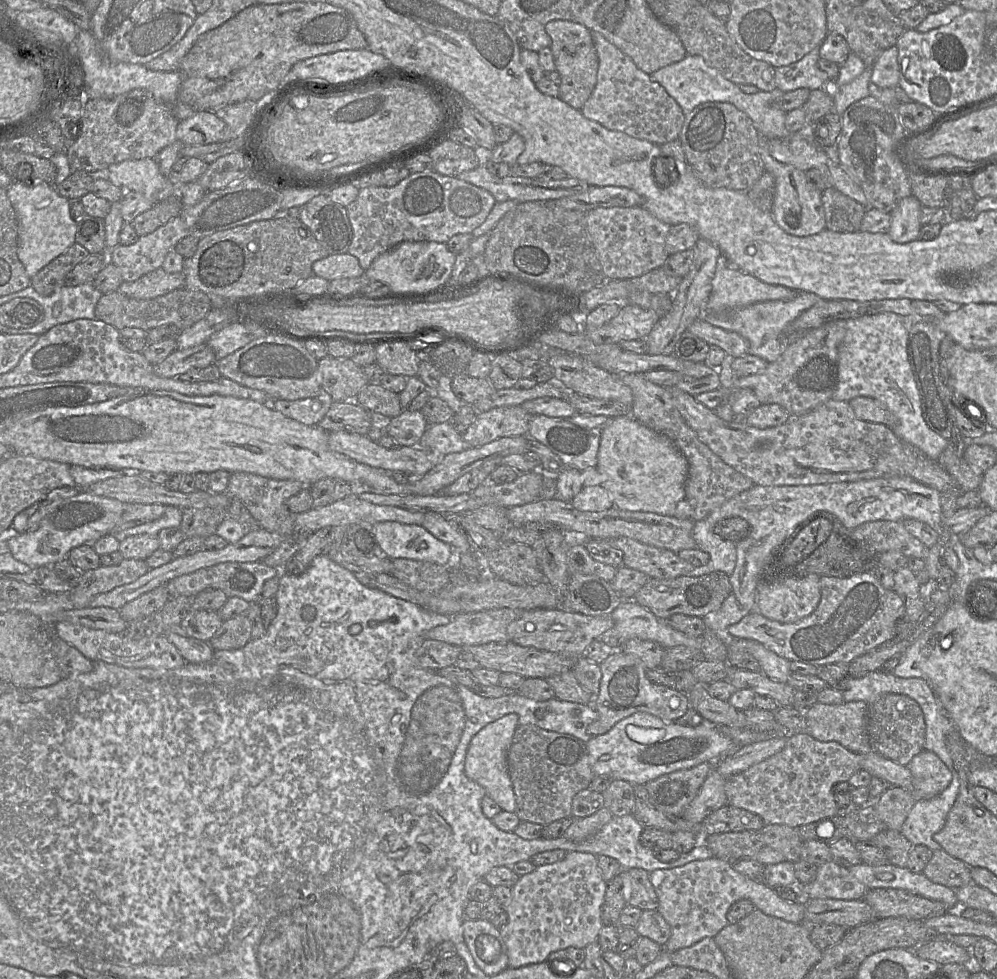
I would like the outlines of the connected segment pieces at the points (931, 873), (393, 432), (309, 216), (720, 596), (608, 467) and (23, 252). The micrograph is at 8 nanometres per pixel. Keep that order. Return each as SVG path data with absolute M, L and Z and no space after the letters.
M943 849L933 851L922 873L932 882L955 890L972 882L971 868Z
M404 409L399 416L391 419L387 435L400 447L413 447L418 446L426 429L427 421L422 411Z
M321 193L301 207L299 220L309 228L328 254L348 252L352 227L346 207L334 203Z
M715 571L699 577L680 576L672 579L648 579L635 594L633 601L662 620L667 620L674 614L703 618L708 613L718 610L731 593L729 576L723 572Z
M631 415L610 418L602 427L597 458L596 467L603 476L603 485L610 493L614 507L674 516L677 503L685 498L684 487L688 477L687 459L669 437L645 427Z
M12 182L7 188L7 196L18 222L18 258L32 278L75 243L76 221L70 216L71 201L48 183L27 185Z

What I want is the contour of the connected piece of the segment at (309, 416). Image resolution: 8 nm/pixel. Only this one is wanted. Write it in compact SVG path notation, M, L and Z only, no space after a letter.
M325 394L300 400L275 399L272 408L288 418L307 426L318 426L329 410L332 400Z

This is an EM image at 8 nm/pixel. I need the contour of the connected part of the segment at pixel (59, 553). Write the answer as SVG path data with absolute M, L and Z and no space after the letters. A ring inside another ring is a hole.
M81 491L73 497L53 501L35 512L29 519L27 530L7 540L8 552L17 561L30 568L52 566L65 559L78 546L93 544L116 530L128 503L100 497ZM41 521L41 522L40 522Z

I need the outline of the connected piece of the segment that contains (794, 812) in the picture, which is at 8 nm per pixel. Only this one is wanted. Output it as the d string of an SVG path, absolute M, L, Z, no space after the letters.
M805 733L790 734L781 751L726 779L727 805L759 815L765 826L781 824L797 828L820 819L836 816L840 814L840 808L834 800L833 787L837 783L847 782L856 771L861 769L860 761L859 754L849 751L838 742L822 742Z

